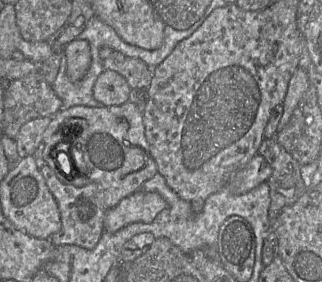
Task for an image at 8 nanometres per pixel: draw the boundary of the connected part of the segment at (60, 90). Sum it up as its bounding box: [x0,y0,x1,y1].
[51,45,112,108]

